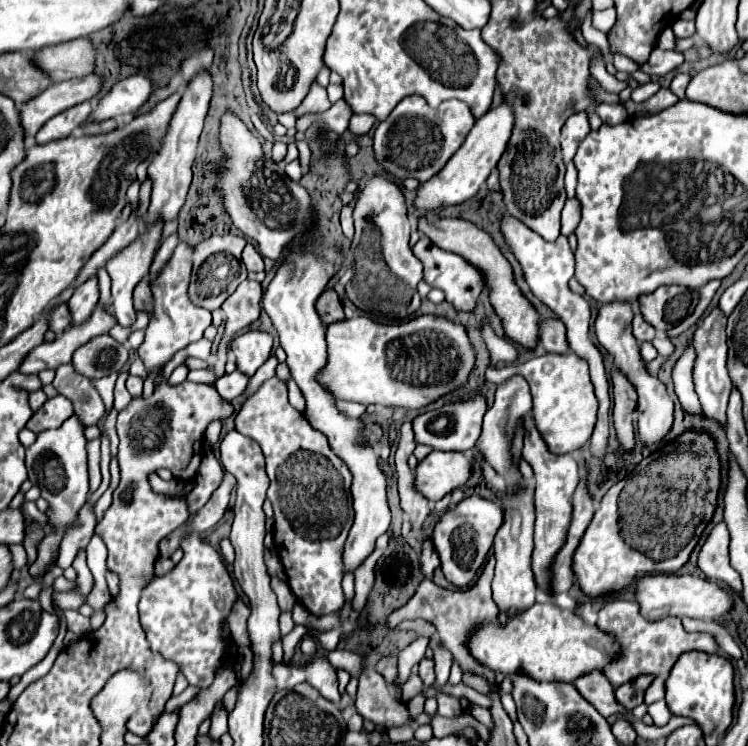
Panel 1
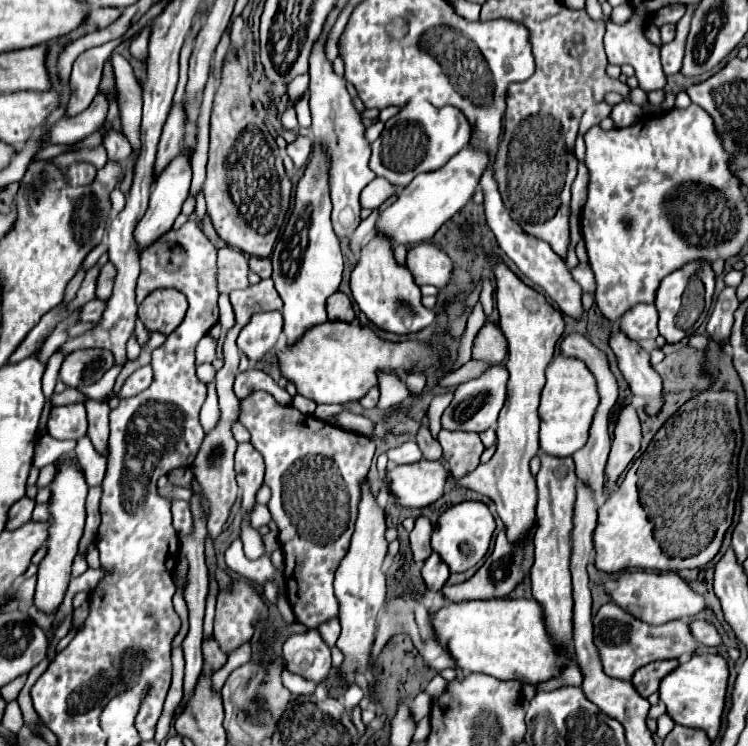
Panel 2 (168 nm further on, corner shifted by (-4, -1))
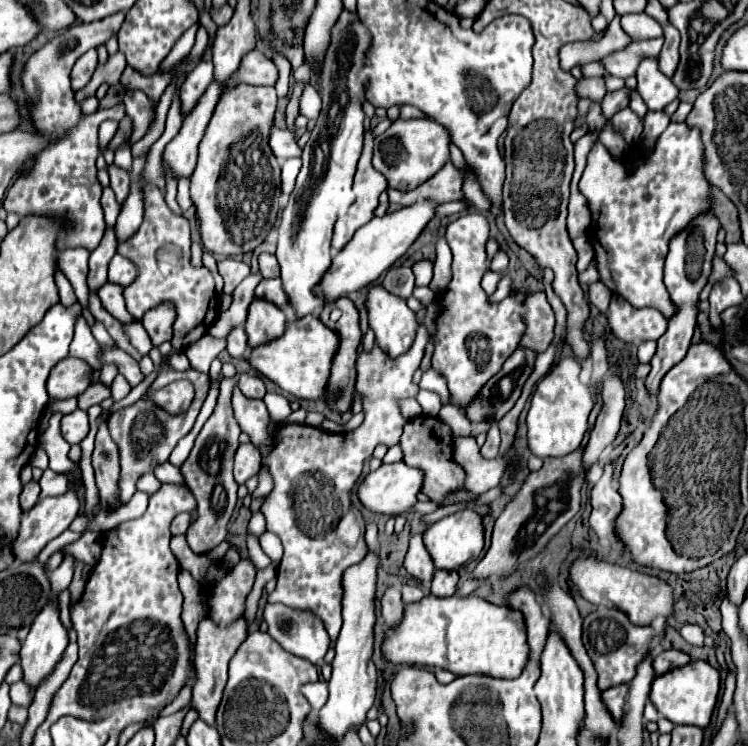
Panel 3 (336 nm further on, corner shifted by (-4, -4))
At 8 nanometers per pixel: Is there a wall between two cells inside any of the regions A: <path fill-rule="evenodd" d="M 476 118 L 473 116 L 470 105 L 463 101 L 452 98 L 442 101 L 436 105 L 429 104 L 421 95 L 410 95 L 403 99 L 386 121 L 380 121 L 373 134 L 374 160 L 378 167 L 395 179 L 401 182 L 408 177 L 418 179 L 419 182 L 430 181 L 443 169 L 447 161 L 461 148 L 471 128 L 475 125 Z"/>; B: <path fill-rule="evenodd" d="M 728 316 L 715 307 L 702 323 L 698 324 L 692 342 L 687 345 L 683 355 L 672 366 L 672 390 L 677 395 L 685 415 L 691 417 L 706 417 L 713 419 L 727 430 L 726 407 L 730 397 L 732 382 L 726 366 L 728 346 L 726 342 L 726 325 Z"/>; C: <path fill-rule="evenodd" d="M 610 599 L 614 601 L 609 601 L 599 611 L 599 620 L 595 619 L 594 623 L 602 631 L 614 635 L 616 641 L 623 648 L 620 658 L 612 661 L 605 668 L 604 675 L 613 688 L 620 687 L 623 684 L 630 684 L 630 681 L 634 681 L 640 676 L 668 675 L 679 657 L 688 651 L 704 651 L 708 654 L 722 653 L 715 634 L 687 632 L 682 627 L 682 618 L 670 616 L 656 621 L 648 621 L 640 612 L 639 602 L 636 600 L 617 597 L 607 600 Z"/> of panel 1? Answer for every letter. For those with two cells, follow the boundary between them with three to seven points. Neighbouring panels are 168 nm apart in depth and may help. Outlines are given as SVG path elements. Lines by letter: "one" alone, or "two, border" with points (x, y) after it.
A: one
B: two, border (693, 341), (696, 358), (692, 368), (692, 381), (703, 412)
C: one

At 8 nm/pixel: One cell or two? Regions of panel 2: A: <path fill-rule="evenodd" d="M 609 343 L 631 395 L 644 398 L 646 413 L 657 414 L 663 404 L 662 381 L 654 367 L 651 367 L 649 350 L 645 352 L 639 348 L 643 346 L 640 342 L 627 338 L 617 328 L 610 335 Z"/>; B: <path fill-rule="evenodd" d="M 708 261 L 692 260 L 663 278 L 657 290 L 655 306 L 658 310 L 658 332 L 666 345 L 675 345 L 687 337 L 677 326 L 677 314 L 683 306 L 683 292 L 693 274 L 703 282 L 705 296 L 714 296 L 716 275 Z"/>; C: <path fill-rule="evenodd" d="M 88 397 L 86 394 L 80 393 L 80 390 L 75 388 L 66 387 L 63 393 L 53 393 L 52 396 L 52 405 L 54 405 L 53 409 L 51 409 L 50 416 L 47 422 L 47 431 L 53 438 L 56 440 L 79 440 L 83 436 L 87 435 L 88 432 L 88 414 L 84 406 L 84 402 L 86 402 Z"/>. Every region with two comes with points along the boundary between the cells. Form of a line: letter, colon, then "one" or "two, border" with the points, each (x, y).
A: one
B: one
C: two, border (83, 403), (74, 402), (54, 407)

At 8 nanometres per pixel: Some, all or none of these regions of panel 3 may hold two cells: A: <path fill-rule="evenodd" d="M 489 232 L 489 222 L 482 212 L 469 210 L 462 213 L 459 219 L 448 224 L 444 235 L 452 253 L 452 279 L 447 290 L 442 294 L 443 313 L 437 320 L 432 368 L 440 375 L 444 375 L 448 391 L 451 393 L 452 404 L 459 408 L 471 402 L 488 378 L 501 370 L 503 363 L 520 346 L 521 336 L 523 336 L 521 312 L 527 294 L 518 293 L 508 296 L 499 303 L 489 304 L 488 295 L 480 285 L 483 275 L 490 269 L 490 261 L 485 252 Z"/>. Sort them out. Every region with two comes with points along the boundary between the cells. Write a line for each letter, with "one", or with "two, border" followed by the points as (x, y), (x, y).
A: one

